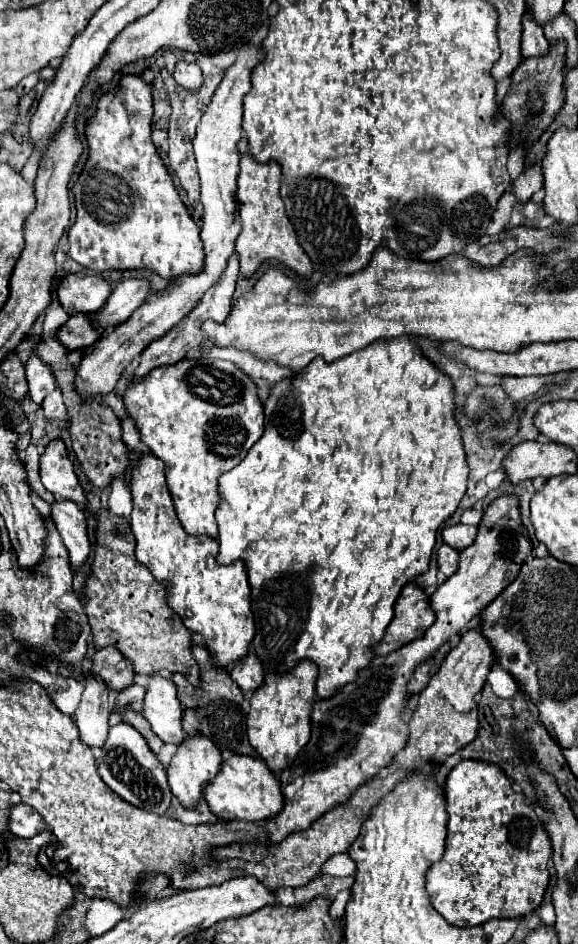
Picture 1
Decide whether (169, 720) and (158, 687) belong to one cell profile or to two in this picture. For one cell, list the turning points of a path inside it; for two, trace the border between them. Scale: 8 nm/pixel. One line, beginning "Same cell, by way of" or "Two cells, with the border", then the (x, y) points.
Same cell, by way of (161, 709)

